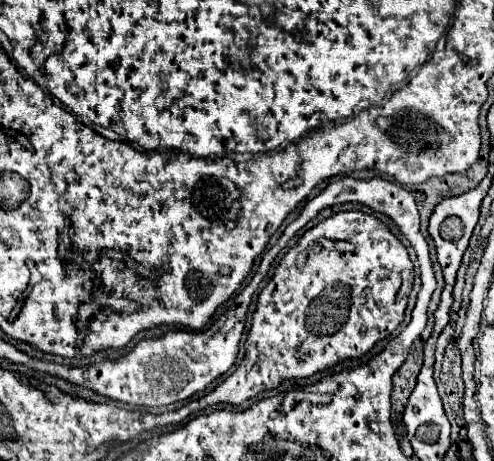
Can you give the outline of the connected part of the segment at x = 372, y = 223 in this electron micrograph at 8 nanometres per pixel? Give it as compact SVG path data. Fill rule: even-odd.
M358 210L332 214L330 218L322 220L320 224L304 232L300 242L284 254L282 262L276 266L272 280L260 292L252 316L252 326L246 338L246 348L254 348L258 352L246 354L244 360L240 362L242 366L238 366L224 382L220 382L204 398L194 400L194 412L218 402L242 404L254 398L260 390L278 388L278 384L286 378L312 376L346 358L364 356L378 340L390 336L392 330L402 322L412 282L414 282L414 266L408 258L408 250L388 230L384 222L380 222L372 214L364 214ZM324 236L332 240L348 240L356 244L356 250L340 254L336 248L324 248L318 244L320 238ZM250 364L256 364L260 370L258 372L250 370Z

